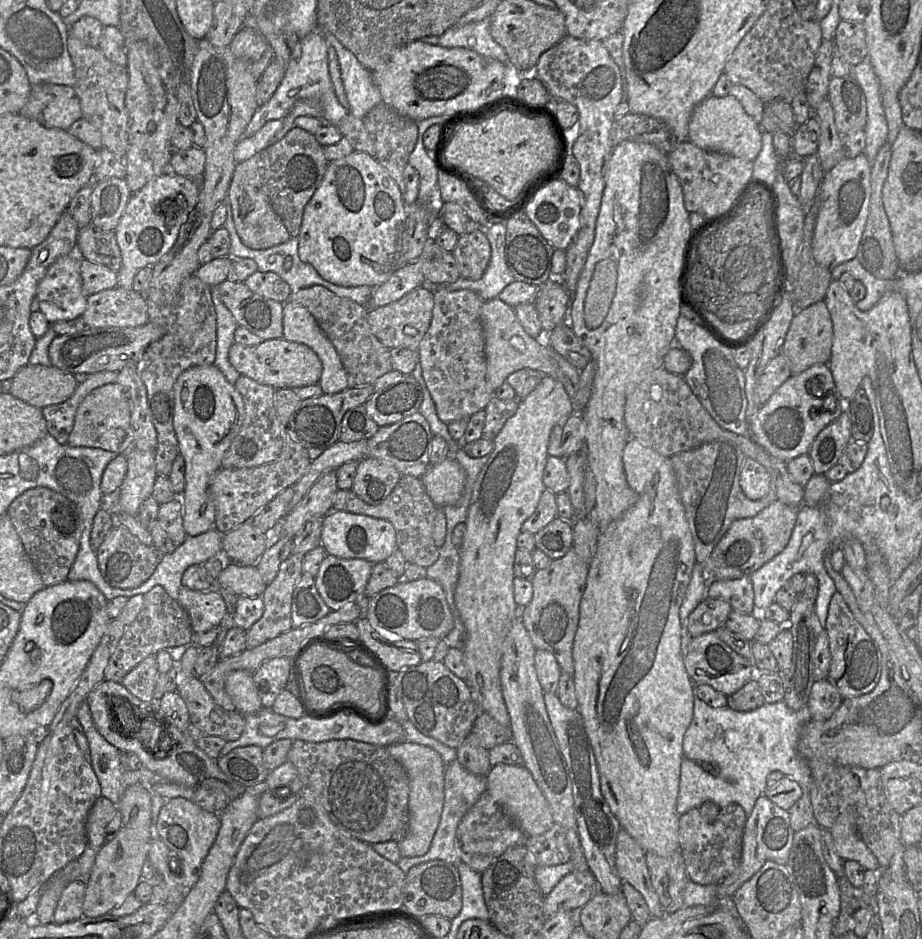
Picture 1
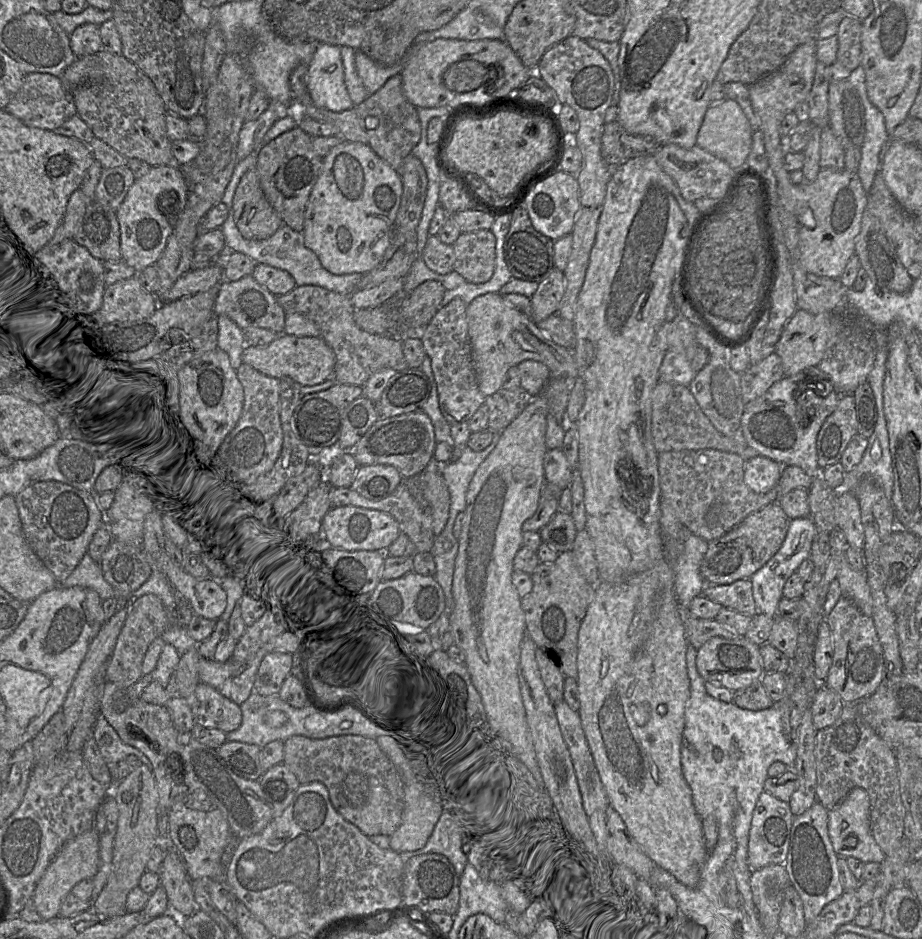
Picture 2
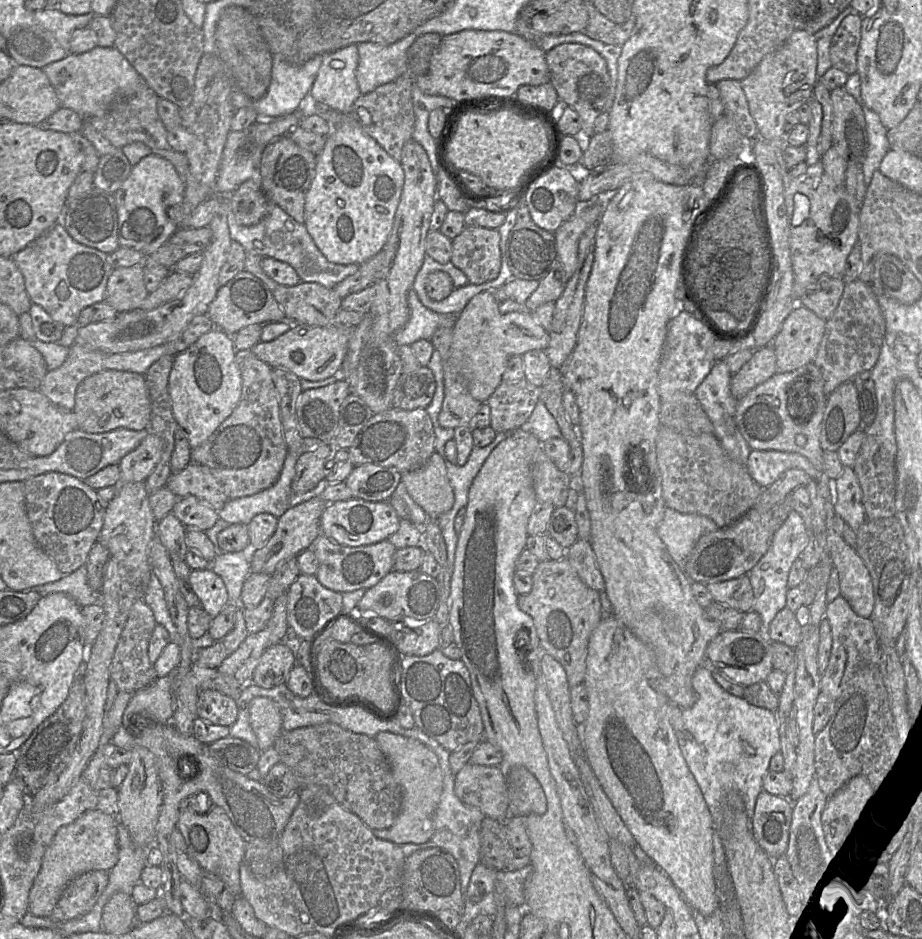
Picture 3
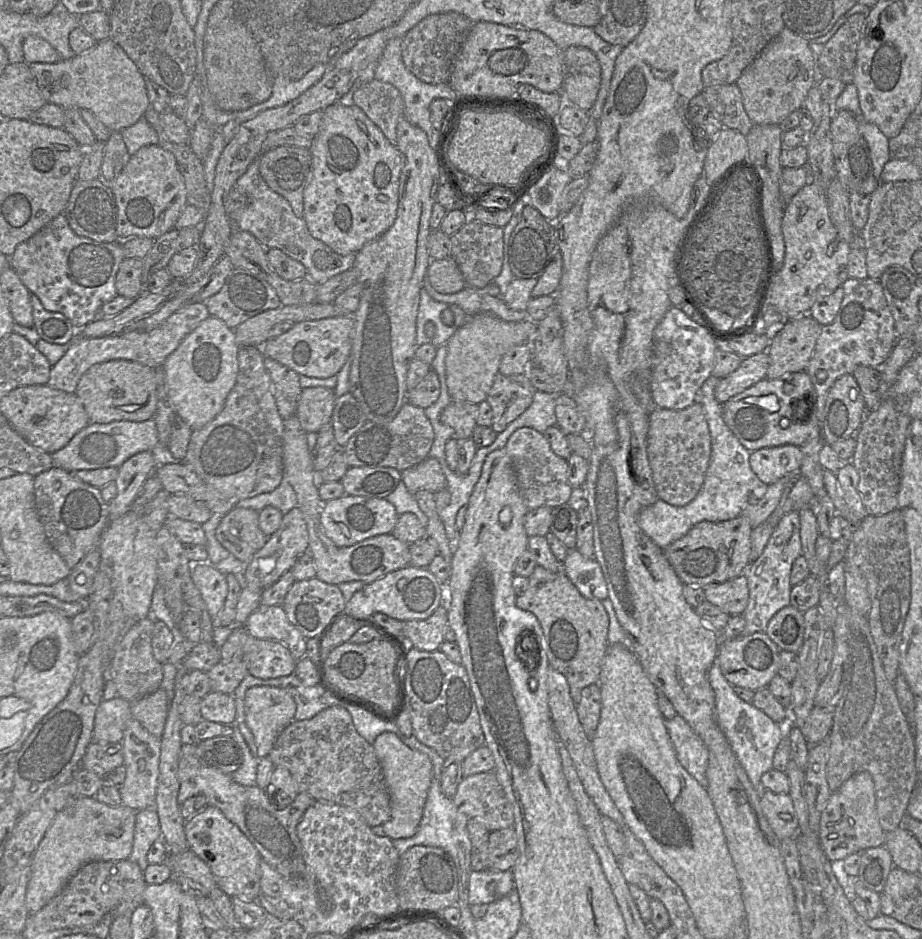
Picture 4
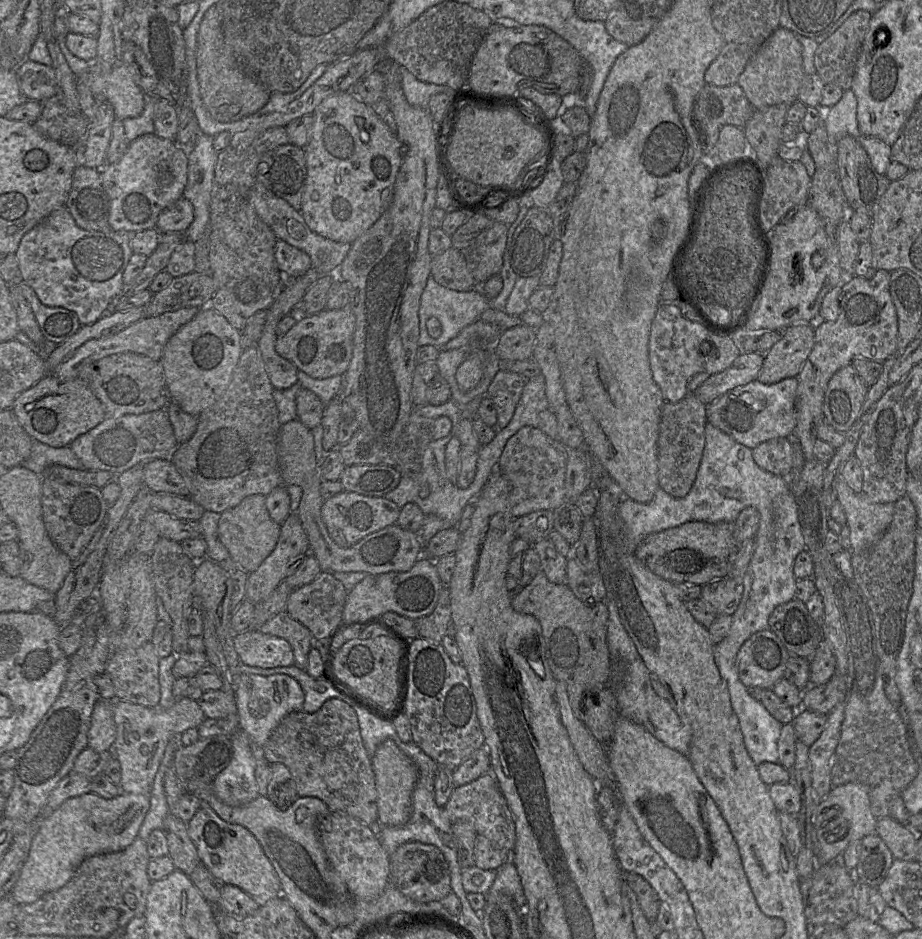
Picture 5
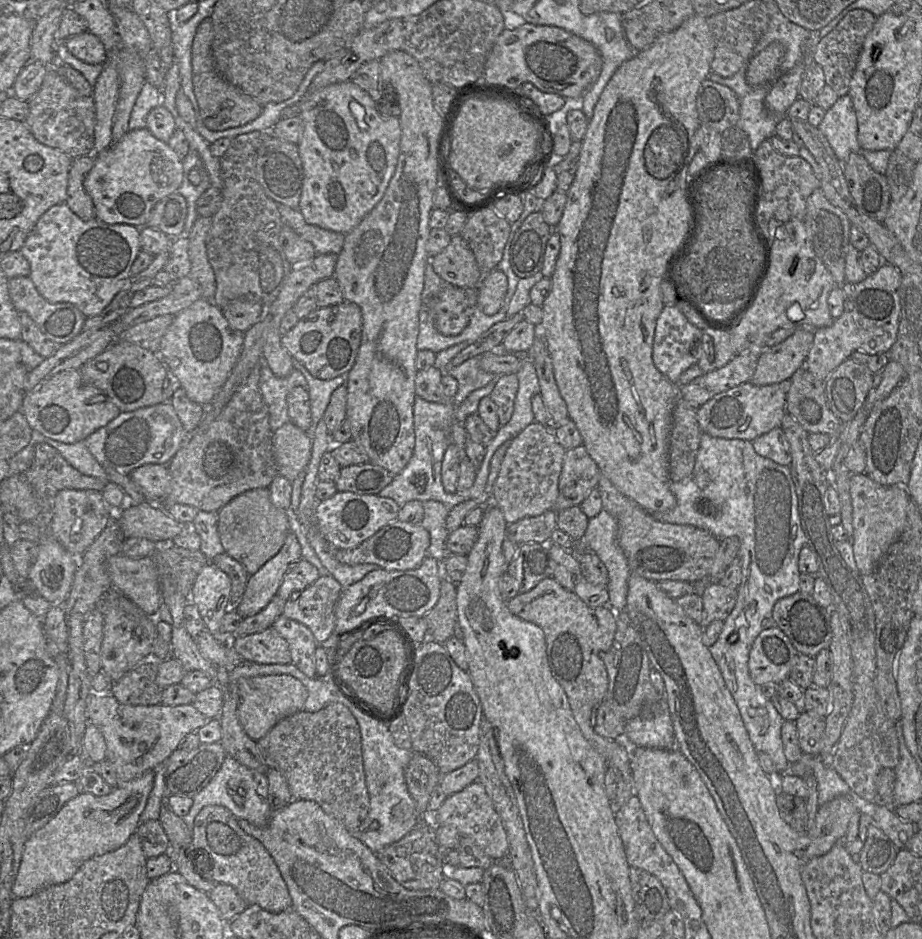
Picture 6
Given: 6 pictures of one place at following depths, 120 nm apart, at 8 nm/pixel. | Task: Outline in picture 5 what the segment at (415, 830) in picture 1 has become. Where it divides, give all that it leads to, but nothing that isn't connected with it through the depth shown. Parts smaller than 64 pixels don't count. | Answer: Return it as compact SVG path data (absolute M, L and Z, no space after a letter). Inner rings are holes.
M393 740L383 741L372 758L377 791L378 822L382 826L404 826L412 815L412 793L418 781L418 768Z

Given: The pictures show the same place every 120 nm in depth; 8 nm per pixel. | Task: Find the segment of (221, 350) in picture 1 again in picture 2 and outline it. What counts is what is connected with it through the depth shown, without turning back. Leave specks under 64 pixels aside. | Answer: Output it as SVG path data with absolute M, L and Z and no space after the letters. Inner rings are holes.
M224 315L217 316L217 322L217 348L228 354L231 367L237 370L242 364L242 352L246 346L243 331Z

